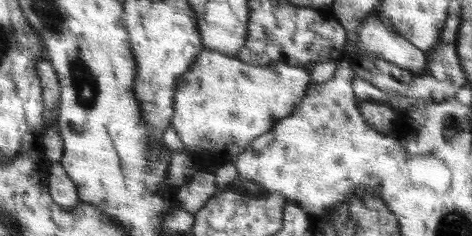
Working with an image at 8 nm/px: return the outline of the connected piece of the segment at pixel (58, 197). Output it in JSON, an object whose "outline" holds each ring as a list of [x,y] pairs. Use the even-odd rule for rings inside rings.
{"outline":[[[60,162],[46,168],[50,195],[57,206],[72,211],[79,204],[75,183],[67,176]]]}

